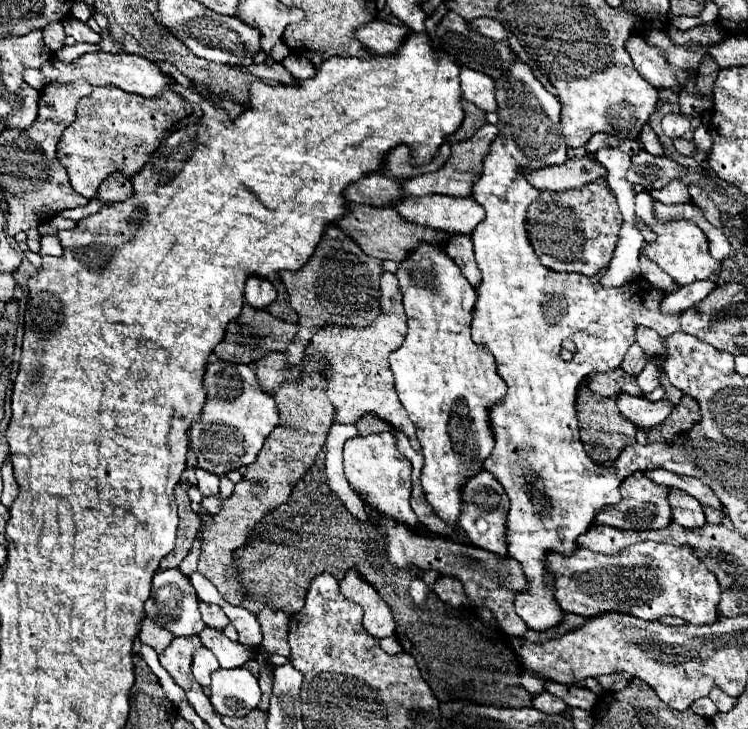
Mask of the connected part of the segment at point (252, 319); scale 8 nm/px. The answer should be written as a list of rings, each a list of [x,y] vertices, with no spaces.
[[[245,305],[241,315],[235,321],[231,321],[231,325],[227,327],[225,339],[215,347],[215,355],[223,361],[249,365],[249,363],[255,363],[255,361],[267,357],[273,351],[283,353],[287,349],[287,345],[295,339],[295,335],[297,335],[297,325],[295,323],[279,321],[269,311],[251,309],[249,305]]]

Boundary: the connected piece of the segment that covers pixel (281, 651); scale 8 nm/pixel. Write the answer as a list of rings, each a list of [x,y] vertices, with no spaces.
[[[263,609],[257,615],[263,631],[263,641],[259,649],[265,649],[267,653],[277,653],[277,655],[289,655],[289,643],[287,643],[287,615],[273,611],[273,609]]]

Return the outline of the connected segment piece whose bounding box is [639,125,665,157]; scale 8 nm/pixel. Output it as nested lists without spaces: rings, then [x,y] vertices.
[[[645,125],[645,127],[643,127],[643,133],[639,135],[639,141],[641,141],[641,145],[643,145],[643,149],[645,149],[647,153],[651,153],[651,155],[655,155],[655,157],[665,155],[663,145],[659,143],[659,139],[657,139],[655,131],[653,131],[649,125]]]

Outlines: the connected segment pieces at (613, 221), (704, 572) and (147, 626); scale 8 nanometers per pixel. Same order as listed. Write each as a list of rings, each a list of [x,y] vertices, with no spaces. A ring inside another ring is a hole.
[[[591,181],[583,189],[569,189],[569,191],[541,191],[539,197],[527,209],[527,235],[529,243],[533,245],[539,261],[553,271],[575,271],[581,275],[597,275],[609,261],[617,243],[617,235],[621,229],[621,211],[617,207],[615,195],[609,191],[607,181]]]
[[[643,541],[643,543],[635,543],[635,545],[627,547],[627,549],[623,549],[619,555],[601,555],[601,553],[595,553],[591,549],[581,547],[571,557],[549,555],[549,571],[555,575],[555,597],[557,597],[557,603],[567,613],[575,613],[575,615],[583,615],[583,617],[595,617],[595,615],[603,615],[603,613],[615,611],[615,613],[627,613],[627,615],[633,615],[633,617],[639,617],[639,619],[645,619],[645,621],[657,621],[663,615],[675,615],[675,617],[681,617],[681,619],[685,619],[687,623],[693,623],[693,625],[709,625],[717,617],[715,605],[719,603],[719,593],[721,593],[719,583],[717,583],[715,575],[693,555],[691,547],[675,547],[675,545],[657,543],[657,541]]]
[[[147,617],[141,625],[139,639],[141,639],[141,643],[151,645],[157,653],[163,653],[167,649],[167,643],[171,643],[175,639],[175,635],[171,631],[167,631],[165,627],[157,625],[151,617]]]

